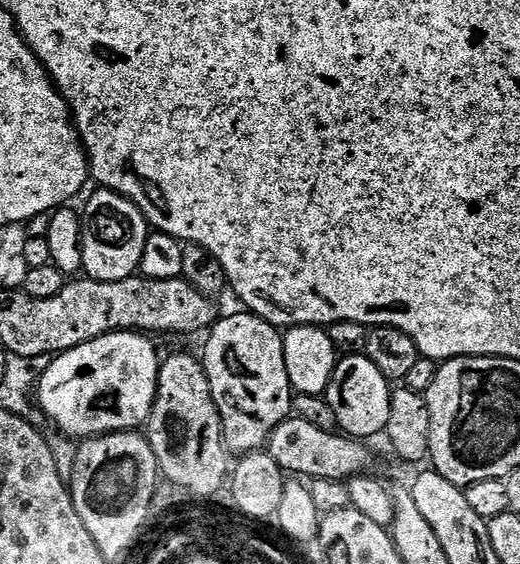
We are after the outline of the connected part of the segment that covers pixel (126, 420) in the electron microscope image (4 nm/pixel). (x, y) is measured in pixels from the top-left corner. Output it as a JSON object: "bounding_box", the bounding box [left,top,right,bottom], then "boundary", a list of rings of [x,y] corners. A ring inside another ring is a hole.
{"bounding_box":[36,332,160,438],"boundary":[[[110,332],[84,346],[59,352],[38,380],[36,404],[62,435],[93,438],[108,432],[138,430],[150,418],[158,389],[160,355],[149,335]]]}

